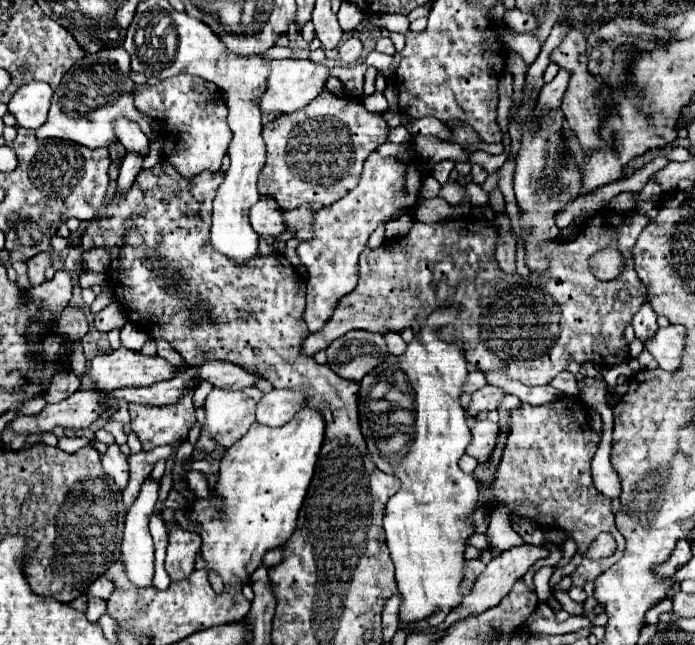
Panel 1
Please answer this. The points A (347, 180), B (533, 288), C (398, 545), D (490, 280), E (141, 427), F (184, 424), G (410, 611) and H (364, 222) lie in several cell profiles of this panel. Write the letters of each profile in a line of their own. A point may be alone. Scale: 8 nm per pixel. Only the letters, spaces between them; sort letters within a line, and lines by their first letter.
A
B D
C G
E F
H

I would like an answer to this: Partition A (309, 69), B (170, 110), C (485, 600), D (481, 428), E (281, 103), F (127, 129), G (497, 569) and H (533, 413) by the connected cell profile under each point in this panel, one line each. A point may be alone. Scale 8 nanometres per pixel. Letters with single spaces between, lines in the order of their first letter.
A E
B
C G
D
F
H

